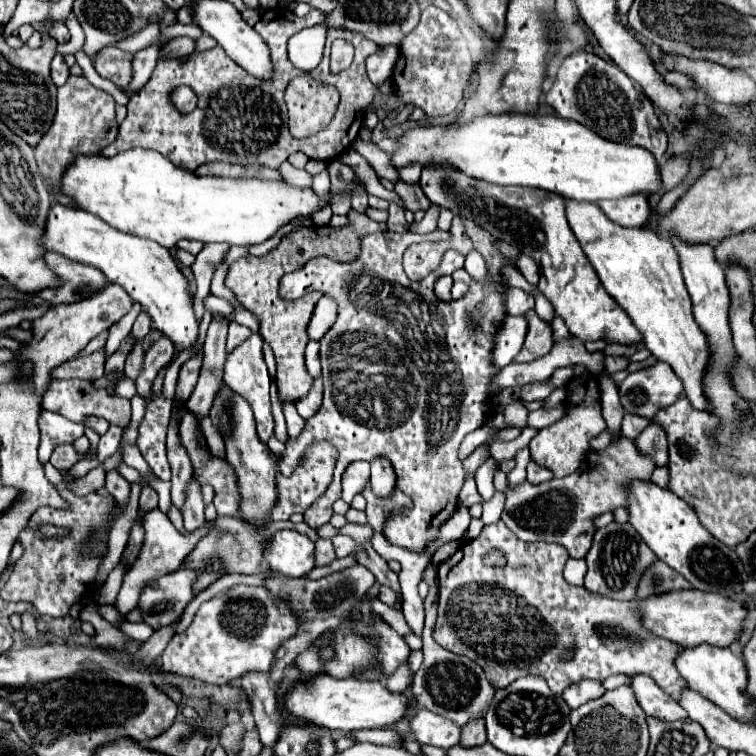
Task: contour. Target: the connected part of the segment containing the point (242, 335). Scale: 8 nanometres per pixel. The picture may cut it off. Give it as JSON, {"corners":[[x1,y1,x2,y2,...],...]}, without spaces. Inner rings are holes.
{"corners":[[230,323,230,327,228,327,228,345,226,345,226,349,228,351,232,351,234,347,238,347,244,339,248,339,248,335,250,335,252,331,248,329,248,327,244,327,244,325,238,325,238,323]]}

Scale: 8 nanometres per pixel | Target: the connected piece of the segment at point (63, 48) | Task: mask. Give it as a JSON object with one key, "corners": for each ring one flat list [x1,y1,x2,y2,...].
{"corners":[[76,25,76,35,72,35,72,39,70,39,68,43,58,45,56,51,60,51,62,55,66,55,66,53,76,53,76,51,82,47,82,43,84,43,84,31,82,31,80,25]]}

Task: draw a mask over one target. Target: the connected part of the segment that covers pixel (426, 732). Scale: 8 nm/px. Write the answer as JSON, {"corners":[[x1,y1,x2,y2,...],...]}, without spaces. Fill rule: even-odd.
{"corners":[[420,709,410,719,410,729,414,733,414,739,422,745,434,745,442,749,450,749,460,739,460,727,452,723,450,719,436,715,428,709]]}

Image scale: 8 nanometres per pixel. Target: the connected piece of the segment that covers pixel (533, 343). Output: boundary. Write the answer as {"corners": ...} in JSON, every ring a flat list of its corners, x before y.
{"corners":[[526,311,524,317,528,321,528,333,526,333,524,347,520,349,520,353,514,359,516,363,528,363,528,361,540,359,552,349,552,329,550,329,550,325,544,323,534,311]]}

